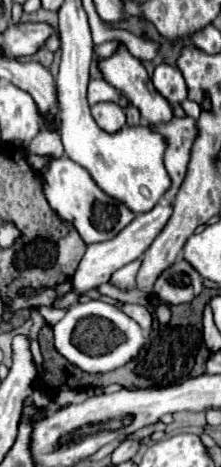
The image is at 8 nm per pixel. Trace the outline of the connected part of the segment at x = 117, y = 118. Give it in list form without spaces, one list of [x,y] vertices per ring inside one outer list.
[[[98,103],[92,107],[92,117],[106,133],[118,133],[126,127],[126,115],[116,103]]]

